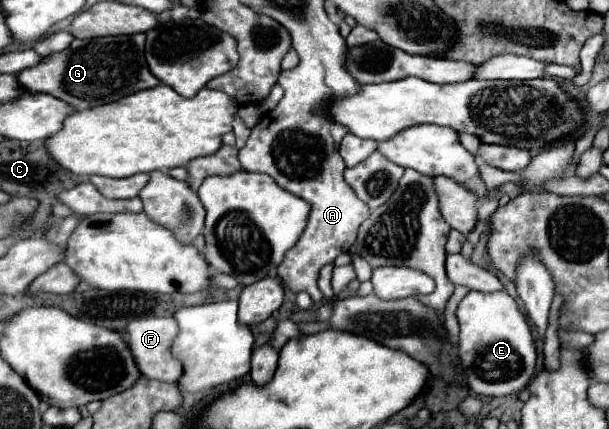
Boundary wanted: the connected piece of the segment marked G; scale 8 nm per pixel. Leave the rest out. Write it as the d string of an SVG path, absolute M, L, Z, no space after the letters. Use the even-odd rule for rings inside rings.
M145 34L131 36L109 36L109 38L93 38L89 40L73 40L69 48L63 52L55 52L43 58L39 64L17 74L19 86L27 92L43 92L51 94L75 110L95 108L113 100L123 98L125 94L133 94L137 90L153 88L159 80L149 72L147 62L143 58ZM125 74L127 74L127 92L125 92Z

